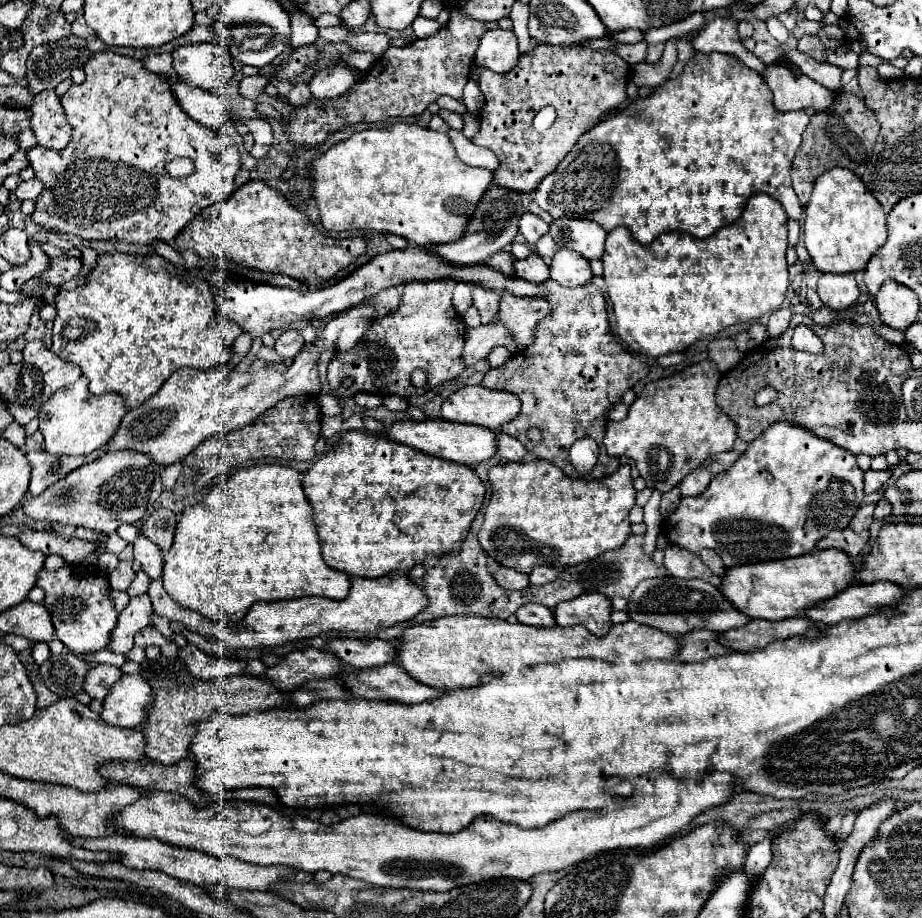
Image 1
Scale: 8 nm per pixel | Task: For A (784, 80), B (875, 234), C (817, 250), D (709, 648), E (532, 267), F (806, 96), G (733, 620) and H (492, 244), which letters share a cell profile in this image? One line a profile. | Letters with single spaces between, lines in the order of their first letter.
A F
B C
D
E
G
H

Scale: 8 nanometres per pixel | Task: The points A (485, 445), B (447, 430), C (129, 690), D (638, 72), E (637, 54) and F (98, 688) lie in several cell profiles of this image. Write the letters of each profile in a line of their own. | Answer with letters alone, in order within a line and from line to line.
A B
C
D
E
F

